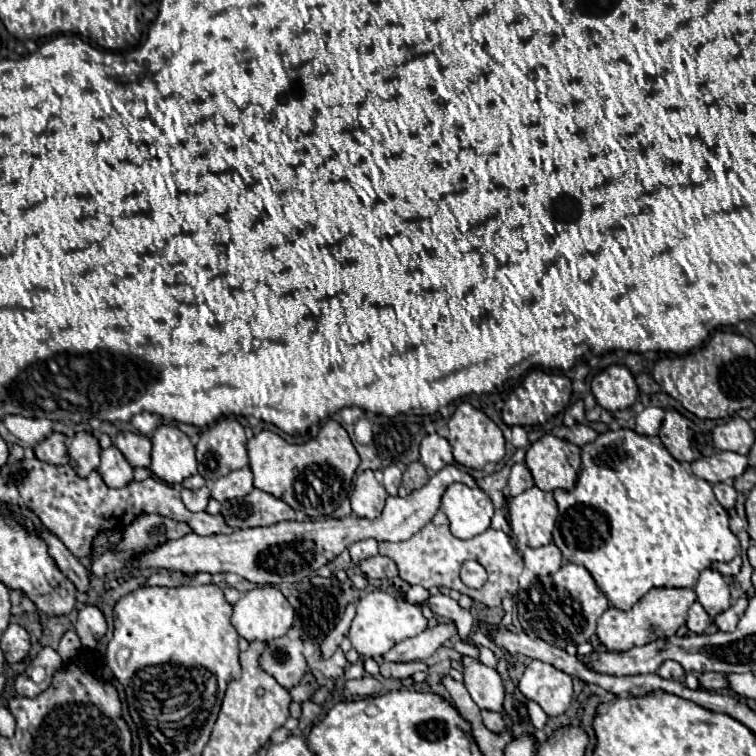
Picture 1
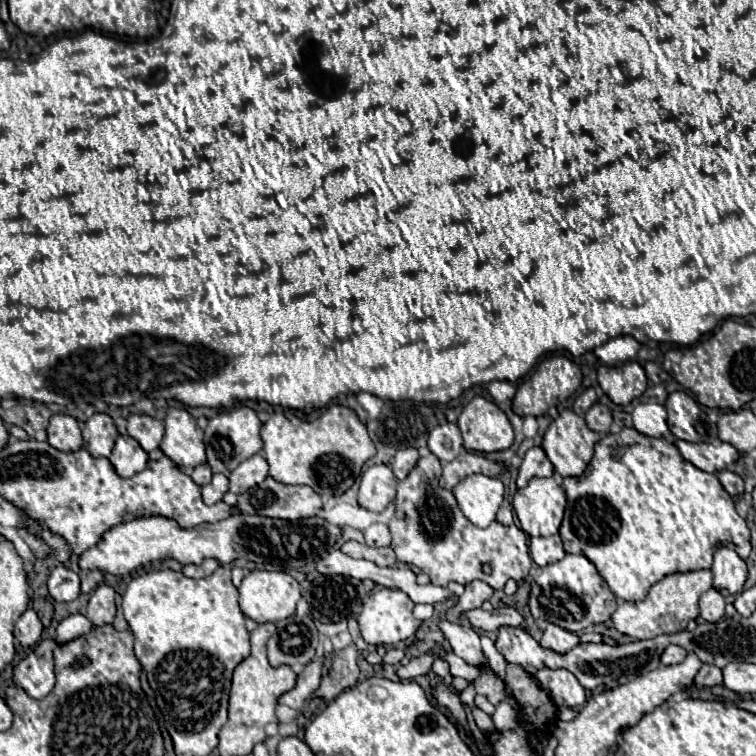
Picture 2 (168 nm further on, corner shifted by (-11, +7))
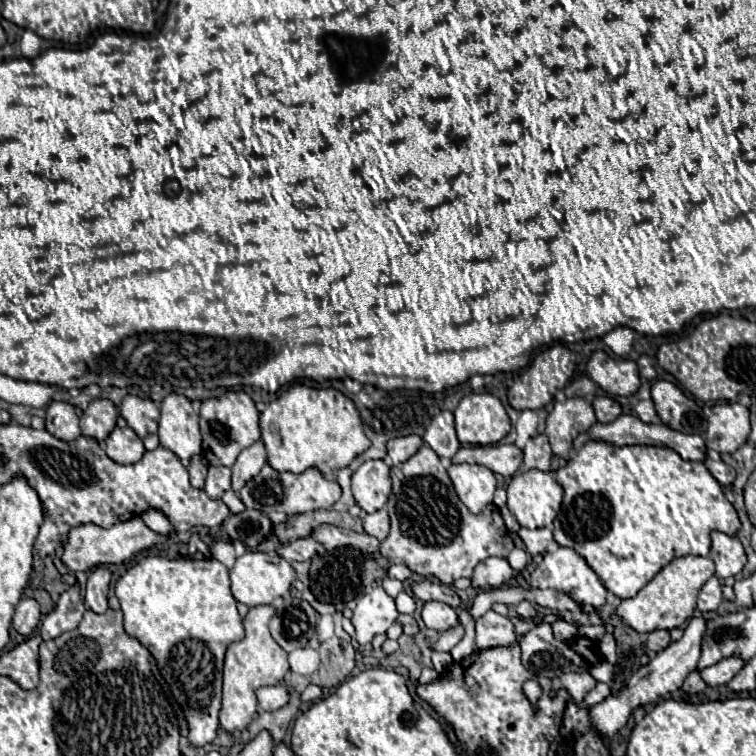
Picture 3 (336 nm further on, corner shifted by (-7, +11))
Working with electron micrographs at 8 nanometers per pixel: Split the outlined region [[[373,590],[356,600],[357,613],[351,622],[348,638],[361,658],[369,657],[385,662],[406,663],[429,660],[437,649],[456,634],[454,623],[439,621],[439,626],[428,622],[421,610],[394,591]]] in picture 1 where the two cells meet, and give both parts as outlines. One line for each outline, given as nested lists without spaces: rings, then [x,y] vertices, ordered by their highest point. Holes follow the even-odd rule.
[[[373,590],[355,602],[357,613],[351,622],[348,638],[362,659],[369,657],[379,661],[395,644],[417,636],[431,626],[419,608],[407,602],[402,594],[389,591],[392,594]]]
[[[439,621],[439,626],[431,624],[427,630],[420,632],[417,636],[406,638],[382,656],[385,662],[406,663],[415,661],[425,662],[429,660],[437,649],[447,643],[456,634],[454,623]]]

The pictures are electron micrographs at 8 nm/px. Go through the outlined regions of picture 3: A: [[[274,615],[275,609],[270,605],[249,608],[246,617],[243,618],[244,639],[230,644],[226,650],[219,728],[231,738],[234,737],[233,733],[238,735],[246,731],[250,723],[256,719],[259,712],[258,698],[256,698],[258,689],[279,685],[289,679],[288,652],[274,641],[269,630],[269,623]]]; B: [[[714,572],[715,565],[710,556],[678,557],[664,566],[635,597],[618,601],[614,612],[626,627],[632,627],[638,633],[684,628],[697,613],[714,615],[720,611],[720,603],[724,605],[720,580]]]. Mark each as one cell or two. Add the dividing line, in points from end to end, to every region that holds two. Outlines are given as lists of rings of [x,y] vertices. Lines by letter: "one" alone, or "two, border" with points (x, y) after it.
A: one
B: two, border (713, 576), (698, 591), (696, 613)

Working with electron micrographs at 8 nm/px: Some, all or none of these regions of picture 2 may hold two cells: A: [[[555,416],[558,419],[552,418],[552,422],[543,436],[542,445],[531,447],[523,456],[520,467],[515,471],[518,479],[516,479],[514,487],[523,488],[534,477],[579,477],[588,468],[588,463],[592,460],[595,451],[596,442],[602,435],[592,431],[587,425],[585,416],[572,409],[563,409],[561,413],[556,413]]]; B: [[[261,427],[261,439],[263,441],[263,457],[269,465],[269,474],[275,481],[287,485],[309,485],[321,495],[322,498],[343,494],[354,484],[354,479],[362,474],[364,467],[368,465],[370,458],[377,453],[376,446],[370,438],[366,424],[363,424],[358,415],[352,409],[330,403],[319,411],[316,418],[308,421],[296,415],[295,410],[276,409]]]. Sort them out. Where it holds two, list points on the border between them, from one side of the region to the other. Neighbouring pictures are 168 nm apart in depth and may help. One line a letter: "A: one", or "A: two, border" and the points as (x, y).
A: two, border (541, 446), (549, 461), (556, 475)
B: one

